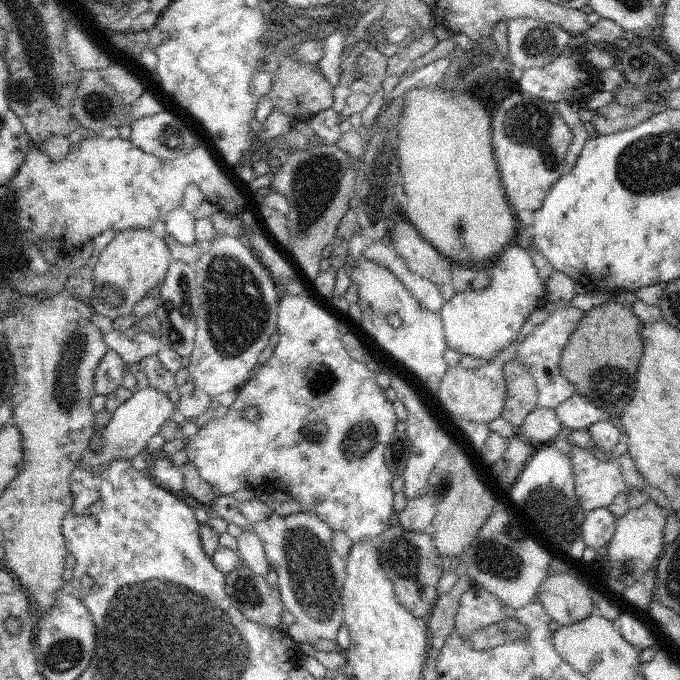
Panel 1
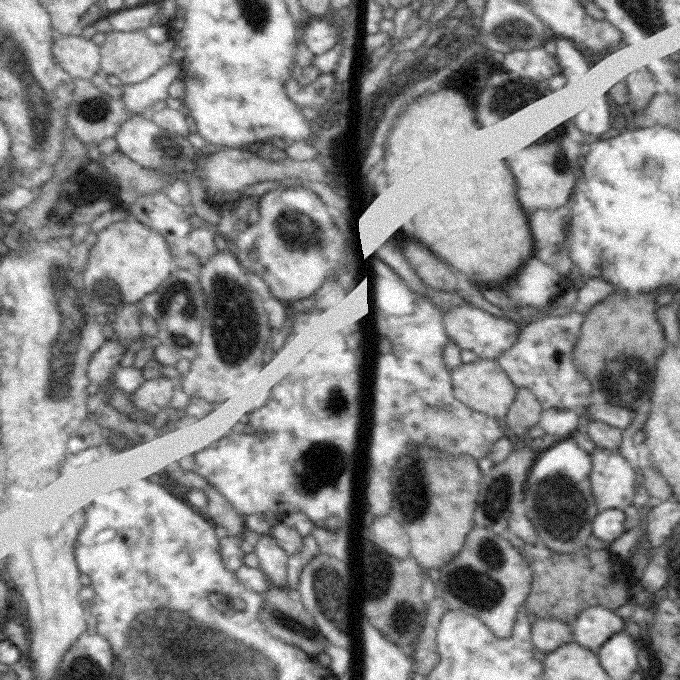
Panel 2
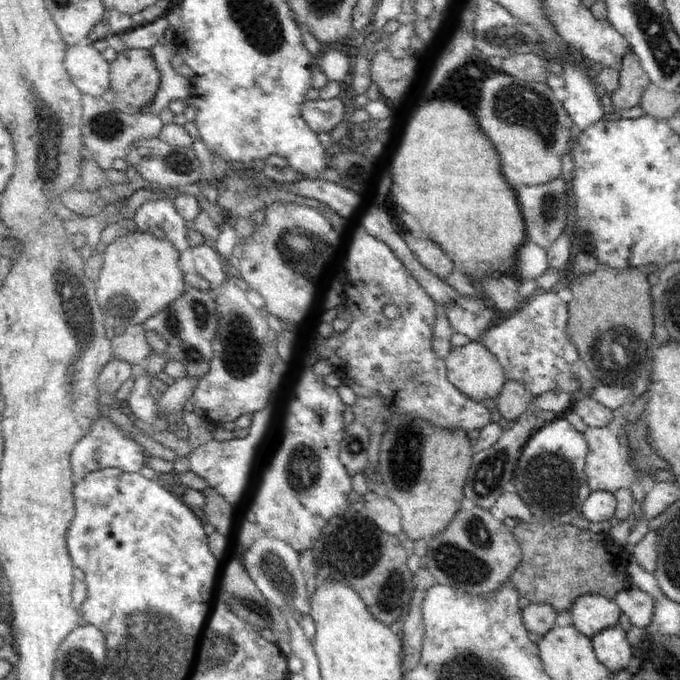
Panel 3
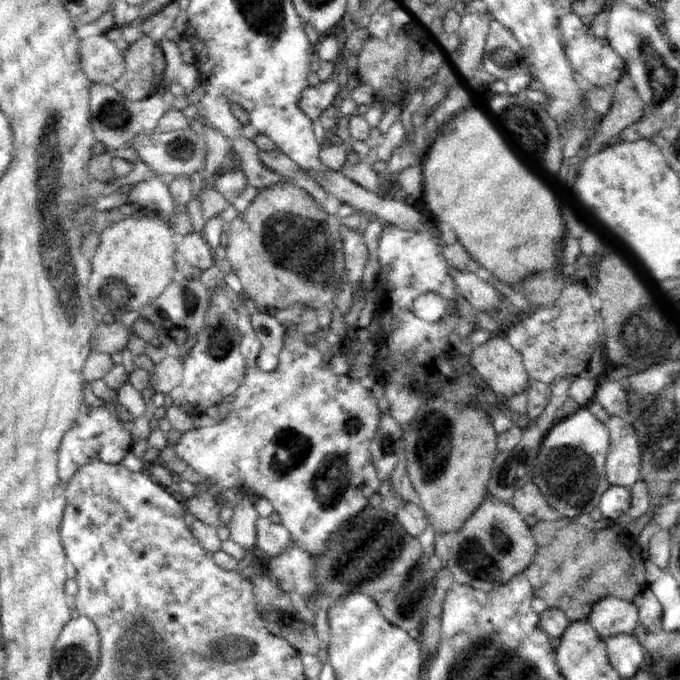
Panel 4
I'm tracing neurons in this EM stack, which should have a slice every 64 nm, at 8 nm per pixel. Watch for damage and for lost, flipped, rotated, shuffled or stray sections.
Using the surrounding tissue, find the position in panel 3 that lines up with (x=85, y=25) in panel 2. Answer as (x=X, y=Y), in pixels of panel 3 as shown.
(x=91, y=40)

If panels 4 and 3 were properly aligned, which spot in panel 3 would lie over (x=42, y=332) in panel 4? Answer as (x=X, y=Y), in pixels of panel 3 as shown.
(x=50, y=340)

